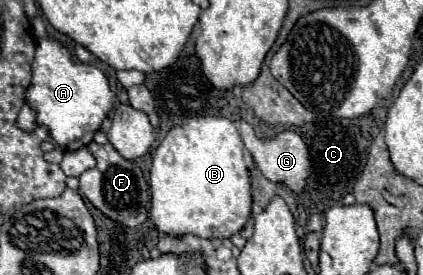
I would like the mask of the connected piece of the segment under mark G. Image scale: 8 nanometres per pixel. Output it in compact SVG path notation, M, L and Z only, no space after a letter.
M240 121L240 133L242 133L242 141L246 145L246 149L250 151L250 155L254 157L256 167L262 171L262 175L272 181L272 183L280 183L286 189L290 189L292 193L302 193L306 187L306 177L310 177L312 173L312 163L310 163L310 153L308 147L304 143L304 139L294 133L294 131L282 131L272 139L260 139L256 137L254 129Z

